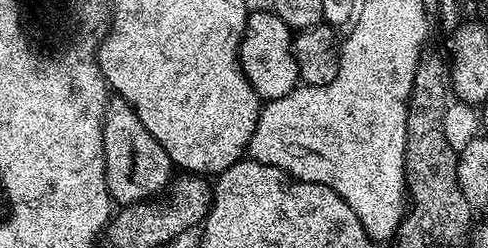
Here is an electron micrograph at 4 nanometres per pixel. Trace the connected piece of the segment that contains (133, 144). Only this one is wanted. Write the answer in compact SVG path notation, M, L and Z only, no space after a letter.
M116 95L110 96L105 104L103 155L105 182L110 198L121 207L156 198L156 193L164 194L175 173L173 160L167 155L167 151L163 151L163 147L153 138L151 131L143 127L139 115L135 115L132 107Z

